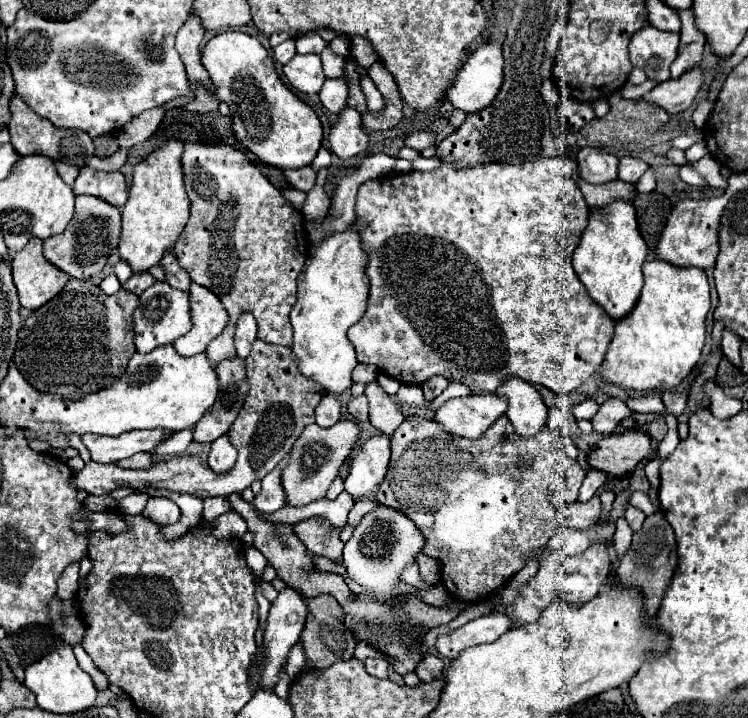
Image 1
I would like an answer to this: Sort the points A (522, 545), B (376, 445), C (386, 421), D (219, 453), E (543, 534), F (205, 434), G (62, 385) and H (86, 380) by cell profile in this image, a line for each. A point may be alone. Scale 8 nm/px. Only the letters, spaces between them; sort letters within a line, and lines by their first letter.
A E
B
C
D
F
G H

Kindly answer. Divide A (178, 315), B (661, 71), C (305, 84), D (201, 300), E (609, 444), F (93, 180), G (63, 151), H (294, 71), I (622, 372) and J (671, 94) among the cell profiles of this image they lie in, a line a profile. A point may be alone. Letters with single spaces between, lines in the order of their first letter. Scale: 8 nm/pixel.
A
B
C H
D
E
F
G
I
J

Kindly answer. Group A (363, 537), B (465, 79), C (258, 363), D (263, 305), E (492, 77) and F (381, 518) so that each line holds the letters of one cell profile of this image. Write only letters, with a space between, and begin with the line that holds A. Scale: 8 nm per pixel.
A F
B E
C
D

